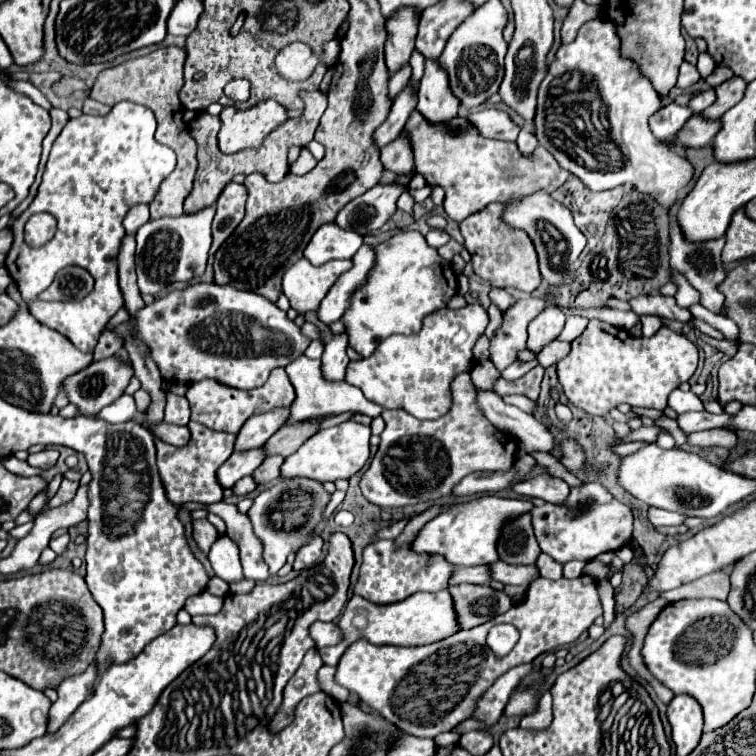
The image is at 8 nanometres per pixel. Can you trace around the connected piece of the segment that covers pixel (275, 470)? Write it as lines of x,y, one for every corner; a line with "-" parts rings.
268,456
266,460
264,460
264,464
260,464
260,468
256,468
256,472
254,472
254,478
256,478
256,482
258,484
262,484
262,482
272,482
272,480
276,480
278,476
280,476
280,466
284,464
284,456

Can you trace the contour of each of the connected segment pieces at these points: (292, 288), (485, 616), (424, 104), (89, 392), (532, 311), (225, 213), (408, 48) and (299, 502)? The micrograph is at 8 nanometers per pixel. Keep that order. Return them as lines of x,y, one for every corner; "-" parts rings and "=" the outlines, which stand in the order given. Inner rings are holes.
300,258
282,278
282,292
298,314
306,314
320,306
320,300
332,288
340,274
352,268
352,260
332,260
322,266
312,266
=
458,584
450,588
450,594
454,598
454,606
456,606
456,614
460,620
462,628
474,628
480,626
488,620
492,620
498,614
504,614
508,608
512,608
512,600
506,592
494,590
490,584
=
436,60
426,62
426,72
418,90
416,110
430,124
442,124
456,118
458,108
460,104
456,104
456,98
452,96
452,92
448,92
448,76
440,72
440,64
436,64
=
116,358
94,360
84,370
76,372
74,376
68,376
64,380
64,384
60,386
60,390
66,394
68,402
78,408
78,414
80,416
94,418
102,408
106,408
108,404
112,404
116,398
120,398
124,394
124,388
128,386
128,382
130,382
132,376
134,376
132,366
130,364
124,364
124,362
118,362
=
530,296
518,300
510,310
504,312
504,322
498,334
490,340
490,360
496,368
504,370
516,362
518,350
526,348
526,328
530,320
540,314
540,296
=
230,182
220,198
216,200
216,216
214,216
214,222
212,222
212,248
210,248
210,254
214,254
220,244
234,232
234,228
242,222
244,218
244,204
246,204
246,186
244,184
236,184
236,182
=
400,12
396,20
388,20
388,40
386,40
386,68
388,74
394,76
400,68
410,64
410,56
414,52
418,20
412,20
412,12
=
282,478
282,482
270,486
268,490
262,490
254,498
254,504
250,506
246,516
252,522
254,536
264,546
262,558
268,564
272,576
286,564
288,554
296,554
304,544
308,544
314,538
314,530
322,522
322,512
328,502
330,502
330,492
326,492
318,480
310,480
310,478

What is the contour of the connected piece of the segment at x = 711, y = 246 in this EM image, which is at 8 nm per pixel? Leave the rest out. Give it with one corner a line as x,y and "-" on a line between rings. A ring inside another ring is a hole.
674,218
670,222
670,262
672,262
672,268
676,268
698,292
700,292
700,304
712,312
720,312
722,304
724,304
724,294
718,290
718,286
726,280
726,274
728,270
724,268
722,260
720,260
720,254
722,254
722,246
724,246
724,240
718,238
718,240
706,240
706,242
688,242
680,230
680,224
678,220

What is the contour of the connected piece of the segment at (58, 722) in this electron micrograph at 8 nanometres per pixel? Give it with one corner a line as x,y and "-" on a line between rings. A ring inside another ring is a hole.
92,664
84,674
72,676
58,686
58,700
48,714
48,732
54,734
76,712
76,708
90,696
90,686
96,682
96,666

